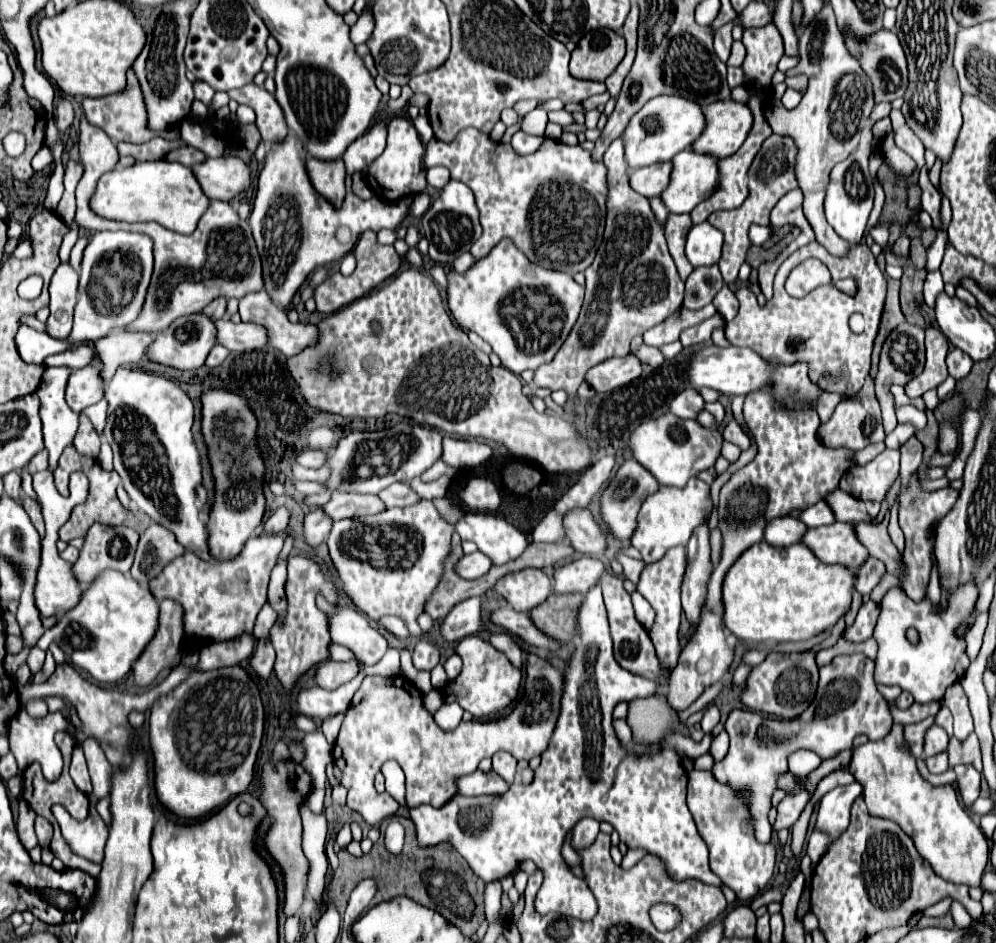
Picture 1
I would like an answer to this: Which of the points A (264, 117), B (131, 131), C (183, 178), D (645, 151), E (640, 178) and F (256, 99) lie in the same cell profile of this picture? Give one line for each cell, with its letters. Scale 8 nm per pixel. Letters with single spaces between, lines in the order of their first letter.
A F
B
C
D
E

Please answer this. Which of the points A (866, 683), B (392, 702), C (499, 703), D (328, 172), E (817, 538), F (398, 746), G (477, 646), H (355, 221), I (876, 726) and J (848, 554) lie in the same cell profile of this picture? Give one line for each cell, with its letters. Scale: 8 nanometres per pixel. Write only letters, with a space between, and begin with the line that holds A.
A I
B F
C G
D
E J
H

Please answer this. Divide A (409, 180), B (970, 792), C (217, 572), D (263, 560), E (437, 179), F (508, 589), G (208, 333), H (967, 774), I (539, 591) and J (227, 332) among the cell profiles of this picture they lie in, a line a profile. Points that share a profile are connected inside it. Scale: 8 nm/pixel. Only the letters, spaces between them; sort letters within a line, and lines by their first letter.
A
B H
C D
E
F I
G
J

